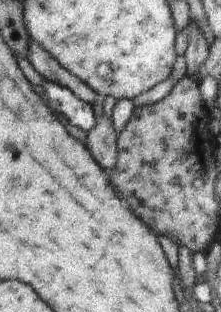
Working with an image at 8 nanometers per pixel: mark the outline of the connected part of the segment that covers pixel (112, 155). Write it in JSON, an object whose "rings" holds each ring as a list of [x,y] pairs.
{"rings":[[[106,114],[99,117],[96,127],[86,135],[85,142],[105,170],[110,171],[111,167],[118,161],[119,151],[116,151],[116,131],[110,123]]]}

